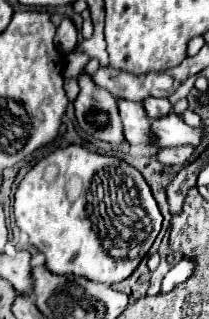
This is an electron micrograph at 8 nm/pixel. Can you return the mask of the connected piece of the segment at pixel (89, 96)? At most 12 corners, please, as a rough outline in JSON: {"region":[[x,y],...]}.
{"region":[[80,73],[78,125],[94,139],[124,135],[114,97]]}

